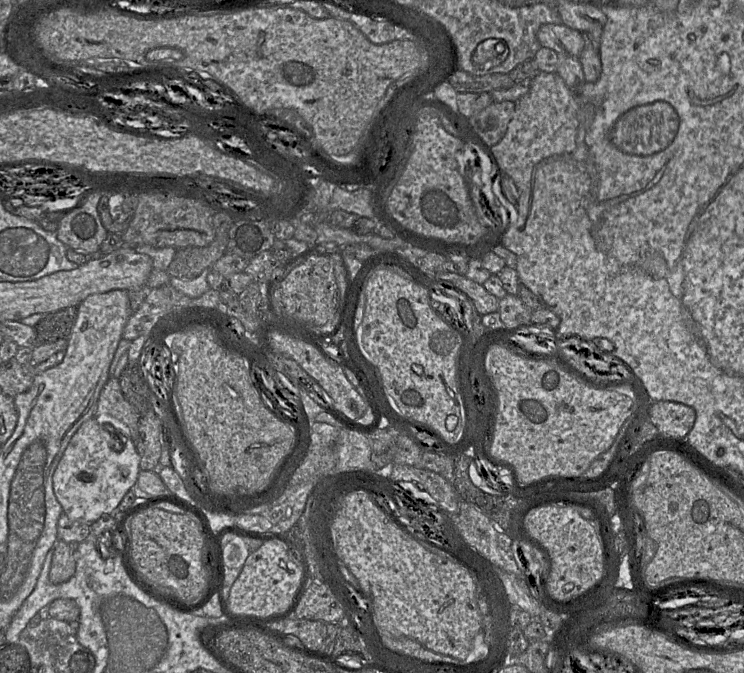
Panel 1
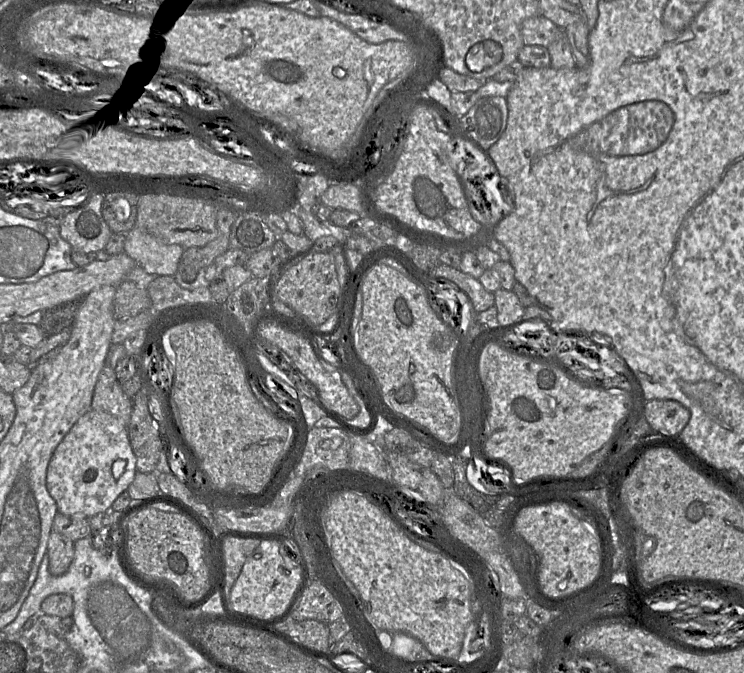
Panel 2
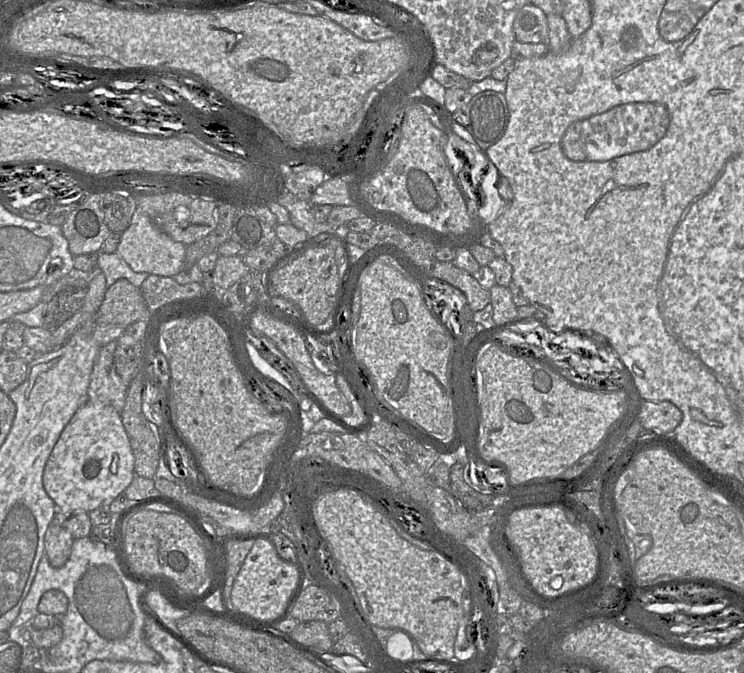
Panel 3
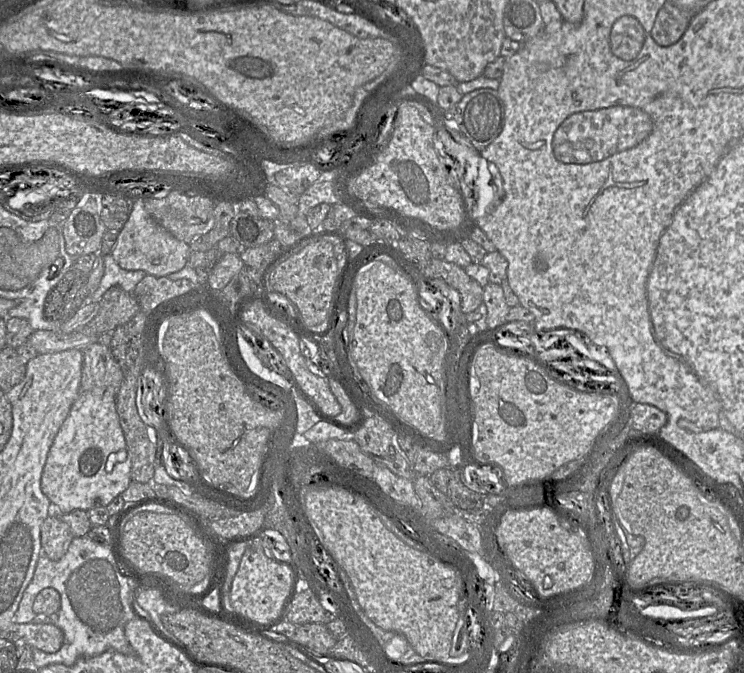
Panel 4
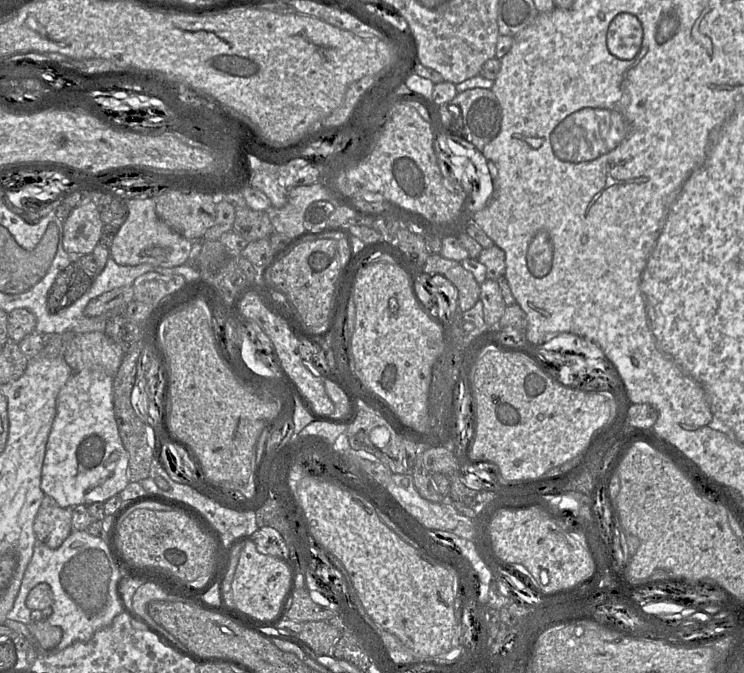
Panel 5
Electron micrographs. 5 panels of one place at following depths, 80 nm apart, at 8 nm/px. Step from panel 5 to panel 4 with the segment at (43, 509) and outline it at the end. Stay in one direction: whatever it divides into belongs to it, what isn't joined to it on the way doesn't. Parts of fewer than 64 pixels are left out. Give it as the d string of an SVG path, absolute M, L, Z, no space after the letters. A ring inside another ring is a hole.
M51 502L49 506L49 515L41 525L40 540L42 552L54 561L61 559L66 554L74 538L70 526L60 518L63 514L65 513L62 513L59 508Z

